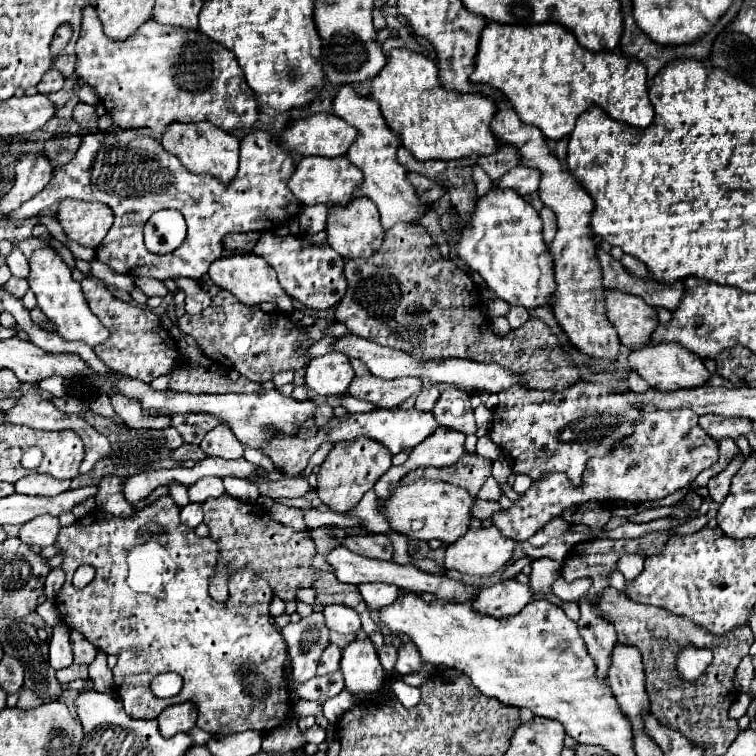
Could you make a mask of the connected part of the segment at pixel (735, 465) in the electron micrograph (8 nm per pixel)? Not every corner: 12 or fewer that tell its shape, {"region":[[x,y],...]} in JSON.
{"region":[[743,455],[735,457],[723,473],[709,479],[709,495],[723,503],[731,477],[741,469]]}

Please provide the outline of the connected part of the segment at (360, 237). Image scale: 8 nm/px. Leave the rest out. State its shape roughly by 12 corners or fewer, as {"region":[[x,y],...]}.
{"region":[[373,201],[329,209],[329,245],[345,259],[381,249]]}

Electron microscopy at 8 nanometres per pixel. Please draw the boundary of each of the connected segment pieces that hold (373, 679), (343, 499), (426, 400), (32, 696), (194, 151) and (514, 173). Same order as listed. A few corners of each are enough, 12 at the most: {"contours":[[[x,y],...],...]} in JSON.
{"contours":[[[353,639],[339,669],[353,695],[375,693],[385,671],[371,639]],[[369,437],[335,445],[317,473],[319,499],[347,513],[391,467]],[[425,387],[415,409],[431,411],[439,399],[439,387]],[[25,687],[19,691],[19,709],[43,705],[43,697]],[[209,121],[171,123],[161,143],[193,173],[225,183],[239,139]],[[517,165],[497,181],[521,197],[539,189],[537,169]]]}

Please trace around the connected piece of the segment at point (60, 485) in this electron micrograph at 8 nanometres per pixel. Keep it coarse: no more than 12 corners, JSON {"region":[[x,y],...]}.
{"region":[[43,473],[25,475],[17,493],[55,497],[71,487]]}

